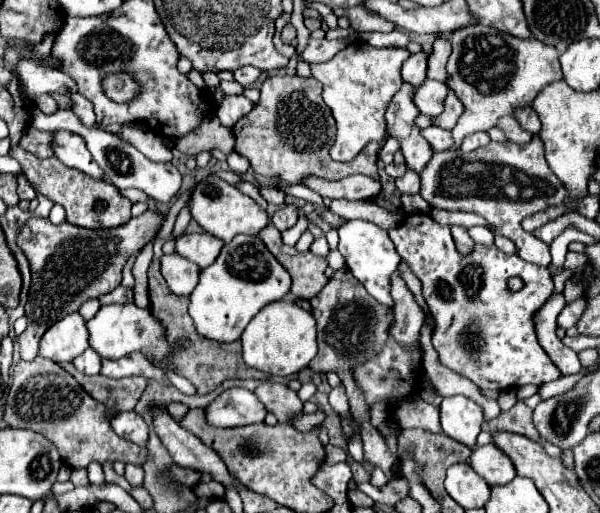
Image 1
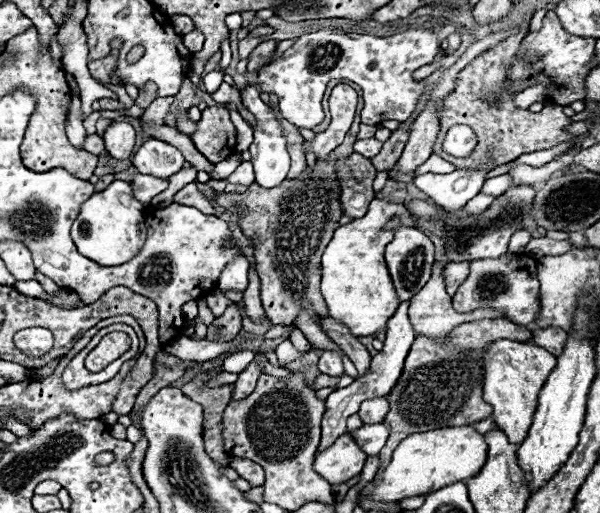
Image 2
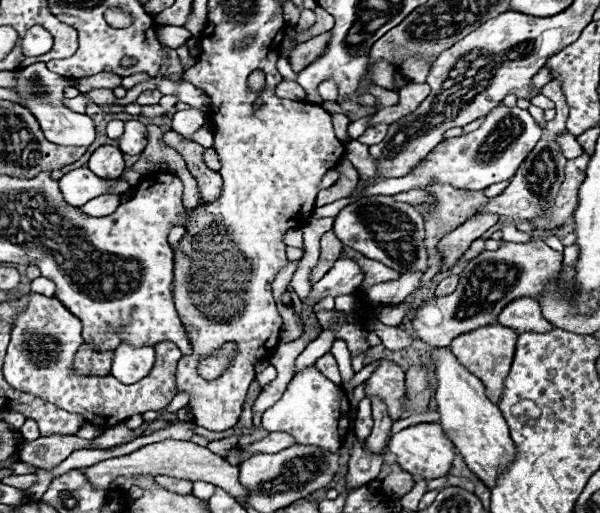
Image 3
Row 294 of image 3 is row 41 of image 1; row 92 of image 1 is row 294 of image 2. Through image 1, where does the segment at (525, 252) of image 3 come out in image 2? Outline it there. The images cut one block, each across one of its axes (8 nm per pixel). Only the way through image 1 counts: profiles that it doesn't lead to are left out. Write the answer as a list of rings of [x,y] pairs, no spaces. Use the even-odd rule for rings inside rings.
[[[500,256],[488,260],[474,260],[470,264],[470,276],[452,296],[452,306],[456,312],[472,312],[476,308],[500,308],[504,318],[514,318],[522,326],[530,326],[538,316],[538,278],[536,260],[530,256]]]

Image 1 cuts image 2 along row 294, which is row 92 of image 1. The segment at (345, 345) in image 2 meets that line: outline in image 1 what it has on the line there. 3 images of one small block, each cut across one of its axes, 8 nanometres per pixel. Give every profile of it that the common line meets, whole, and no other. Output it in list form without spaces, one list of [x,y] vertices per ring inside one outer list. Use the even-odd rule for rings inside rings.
[[[272,76],[262,84],[262,96],[258,104],[238,120],[234,126],[234,150],[248,158],[256,174],[268,176],[282,184],[300,184],[306,176],[318,176],[326,180],[342,180],[352,174],[364,174],[378,180],[376,152],[378,142],[370,142],[364,148],[364,158],[352,162],[334,162],[328,148],[336,136],[336,124],[330,108],[322,100],[322,84],[314,78],[302,80],[300,76]]]

